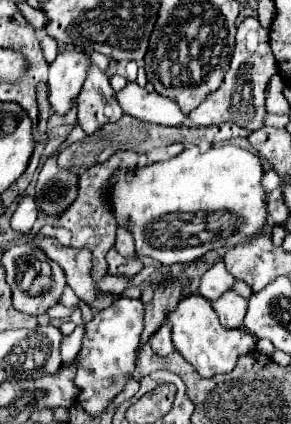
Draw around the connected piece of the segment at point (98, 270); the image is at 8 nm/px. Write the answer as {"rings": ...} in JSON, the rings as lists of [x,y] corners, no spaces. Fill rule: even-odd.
{"rings":[[[118,151],[108,161],[98,163],[94,167],[88,167],[88,171],[84,171],[80,175],[78,199],[60,217],[60,225],[72,231],[72,247],[90,249],[90,253],[92,253],[92,279],[96,279],[96,281],[106,275],[106,267],[108,267],[106,265],[106,253],[116,243],[116,219],[114,219],[114,215],[108,207],[108,199],[106,199],[108,177],[112,175],[114,169],[118,169],[118,167],[136,167],[136,163],[138,163],[138,153]]]}

